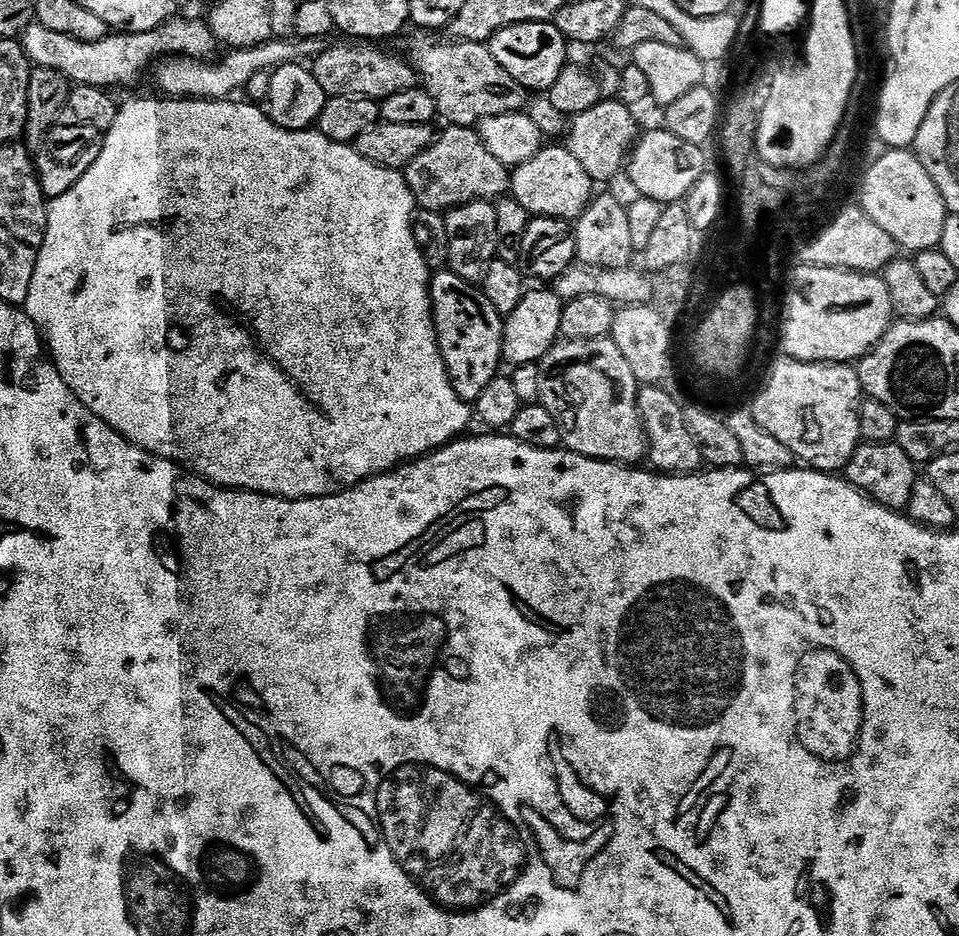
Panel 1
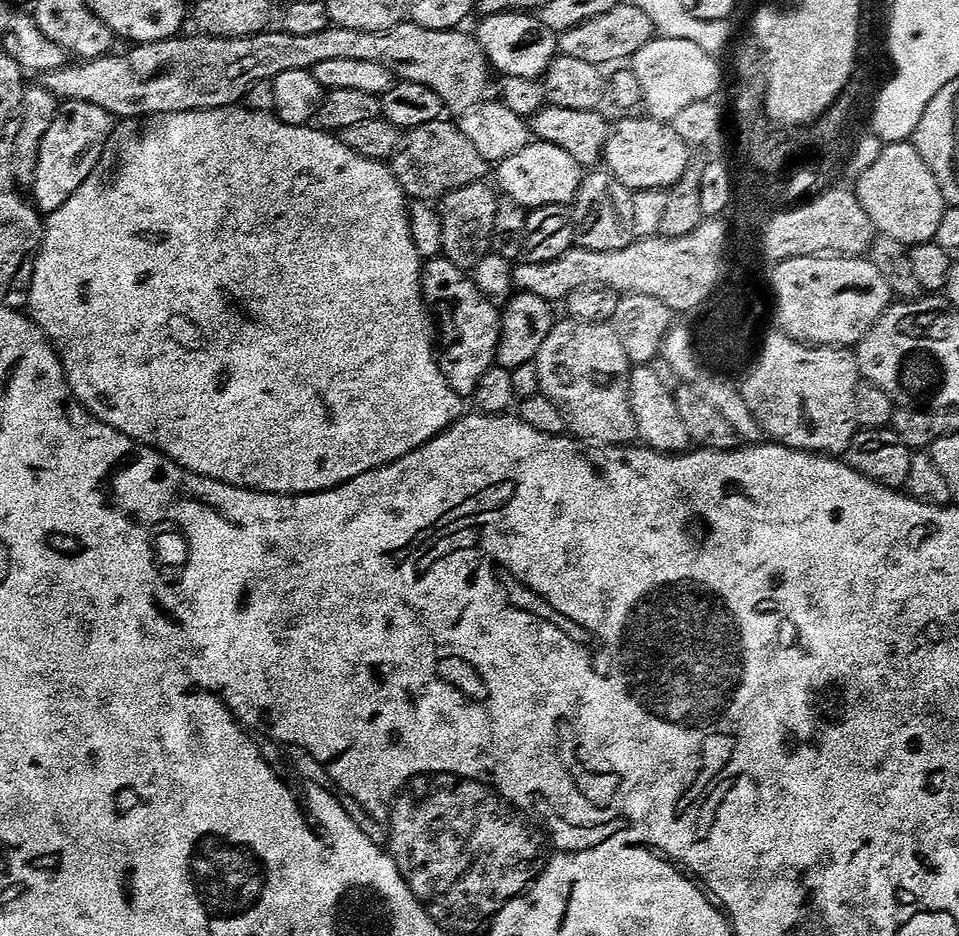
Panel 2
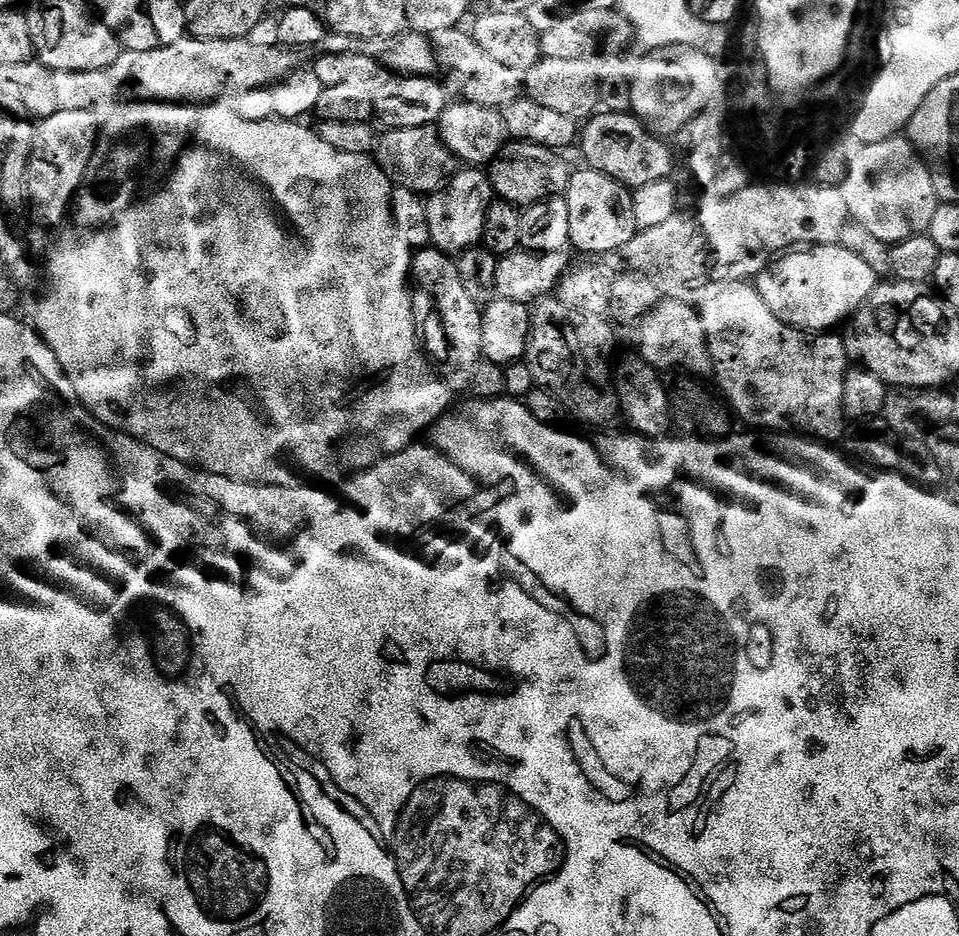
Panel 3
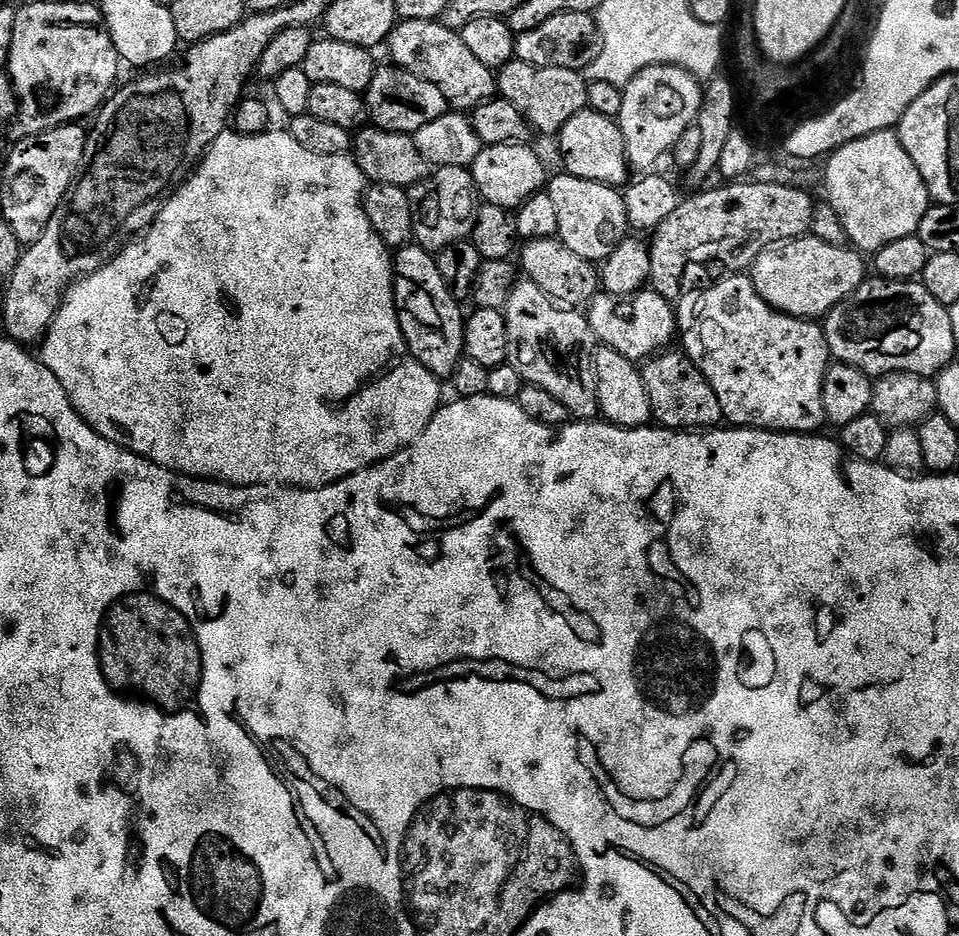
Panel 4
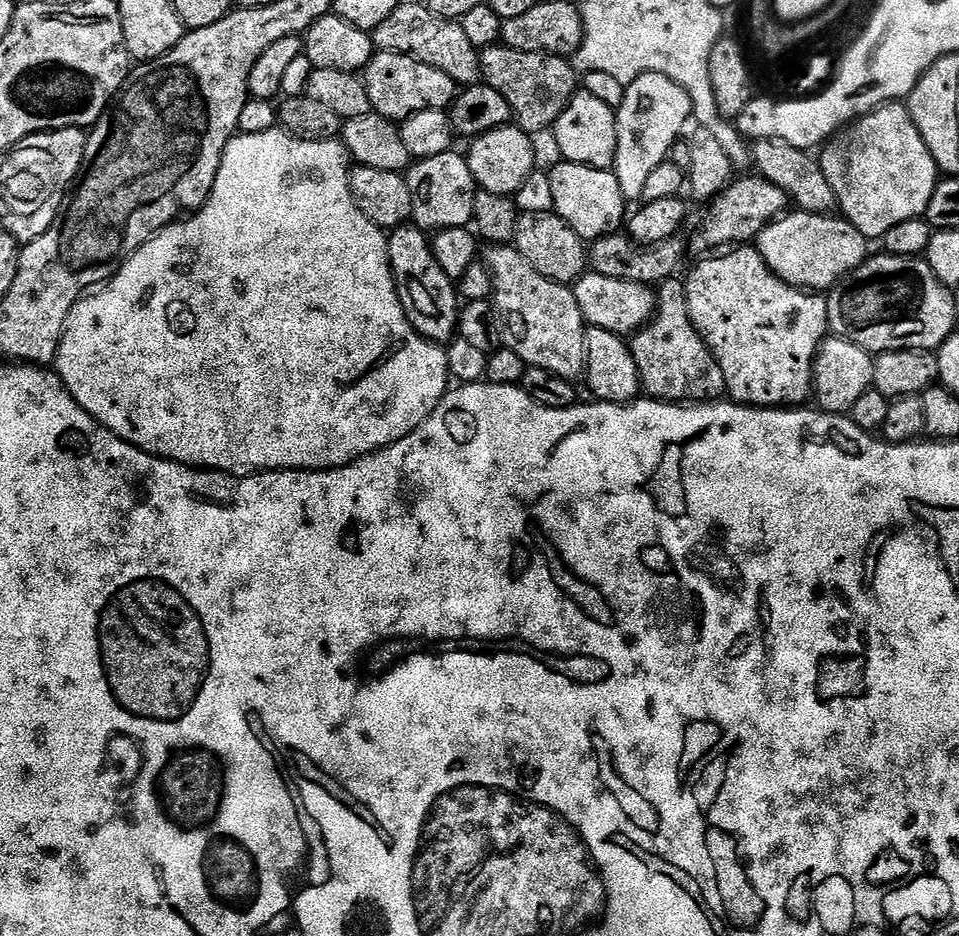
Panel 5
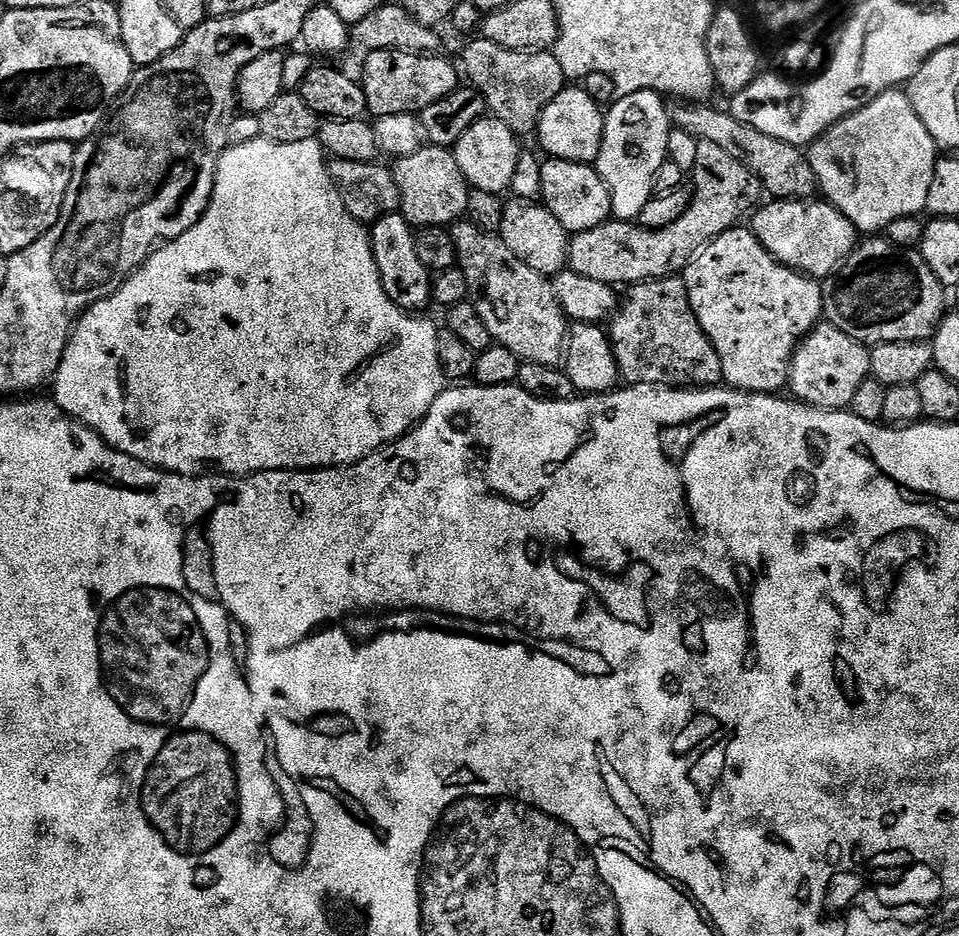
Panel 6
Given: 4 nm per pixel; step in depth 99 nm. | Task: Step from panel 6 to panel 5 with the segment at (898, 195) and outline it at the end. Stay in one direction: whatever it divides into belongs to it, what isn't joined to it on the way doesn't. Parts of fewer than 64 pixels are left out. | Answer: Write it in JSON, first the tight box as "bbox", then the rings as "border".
{"bbox":[818,103,938,238],"border":[[[903,103],[886,104],[861,116],[837,132],[822,151],[818,161],[833,187],[839,211],[863,236],[882,238],[901,222],[919,220],[927,213],[938,169]]]}

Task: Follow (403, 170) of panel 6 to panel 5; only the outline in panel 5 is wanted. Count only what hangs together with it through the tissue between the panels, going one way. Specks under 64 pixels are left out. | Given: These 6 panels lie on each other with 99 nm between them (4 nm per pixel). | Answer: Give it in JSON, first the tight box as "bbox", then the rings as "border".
{"bbox":[406,150,478,234],"border":[[[456,150],[434,154],[425,160],[416,160],[407,169],[406,179],[412,199],[411,223],[425,234],[435,234],[447,228],[468,228],[474,214],[474,198],[478,185],[470,166]]]}

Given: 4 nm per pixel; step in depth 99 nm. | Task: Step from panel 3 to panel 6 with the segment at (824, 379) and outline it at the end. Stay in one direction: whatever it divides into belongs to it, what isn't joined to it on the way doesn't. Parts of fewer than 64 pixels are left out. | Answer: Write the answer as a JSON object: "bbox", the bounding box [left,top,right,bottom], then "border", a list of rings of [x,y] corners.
{"bbox":[682,226,824,393],"border":[[[744,226],[710,242],[684,268],[682,279],[702,330],[722,358],[723,383],[738,392],[783,393],[797,344],[824,316],[823,283],[779,264]]]}

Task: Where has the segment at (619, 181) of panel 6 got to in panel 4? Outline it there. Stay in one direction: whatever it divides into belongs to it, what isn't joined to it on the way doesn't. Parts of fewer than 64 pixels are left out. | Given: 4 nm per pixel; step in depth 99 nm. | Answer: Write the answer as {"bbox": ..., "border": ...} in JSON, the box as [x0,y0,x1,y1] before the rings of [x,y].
{"bbox":[618,64,705,170],"border":[[[654,64],[637,74],[623,91],[624,102],[618,123],[623,129],[625,140],[629,145],[629,157],[635,167],[637,165],[640,168],[646,168],[642,170],[655,169],[655,164],[667,152],[669,155],[675,149],[676,143],[682,138],[682,134],[699,117],[700,108],[704,104],[705,89],[696,76],[678,64]]]}

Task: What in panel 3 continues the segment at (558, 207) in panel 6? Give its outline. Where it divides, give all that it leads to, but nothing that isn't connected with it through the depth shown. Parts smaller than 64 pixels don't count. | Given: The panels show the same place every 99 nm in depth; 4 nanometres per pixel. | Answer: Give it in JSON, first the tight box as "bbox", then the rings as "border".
{"bbox":[563,167,637,253],"border":[[[585,167],[584,172],[573,171],[563,200],[570,206],[571,247],[580,252],[619,253],[637,233],[634,220],[633,193],[614,178]]]}

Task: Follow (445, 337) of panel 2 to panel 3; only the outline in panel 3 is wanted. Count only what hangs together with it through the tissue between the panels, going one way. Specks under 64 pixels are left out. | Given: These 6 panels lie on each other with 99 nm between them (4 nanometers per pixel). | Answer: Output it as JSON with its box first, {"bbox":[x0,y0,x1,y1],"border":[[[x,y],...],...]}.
{"bbox":[411,248,484,370],"border":[[[421,248],[412,257],[411,279],[416,280],[424,287],[428,296],[436,299],[436,308],[440,316],[452,327],[452,333],[448,336],[448,348],[452,351],[452,364],[456,368],[471,370],[475,364],[479,364],[484,351],[482,350],[482,318],[484,317],[481,305],[466,295],[466,289],[462,286],[462,278],[458,278],[458,266],[456,260],[447,252],[440,252],[437,248]]]}

